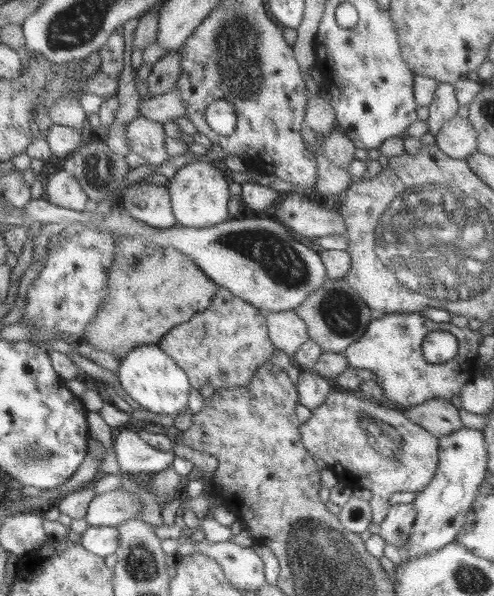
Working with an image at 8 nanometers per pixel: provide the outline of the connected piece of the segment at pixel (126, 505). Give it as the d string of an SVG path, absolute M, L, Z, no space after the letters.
M123 489L97 495L85 514L87 524L91 526L111 526L117 527L127 520L139 518L142 511L142 504L134 494Z

